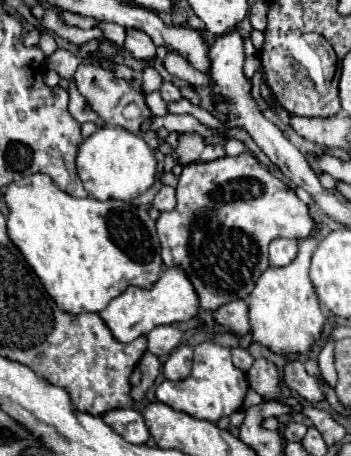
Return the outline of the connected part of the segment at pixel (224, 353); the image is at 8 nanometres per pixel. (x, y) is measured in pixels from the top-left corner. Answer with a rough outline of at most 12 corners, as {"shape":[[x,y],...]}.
{"shape":[[195,346],[185,380],[163,380],[157,400],[217,422],[241,410],[247,374],[231,350]]}

